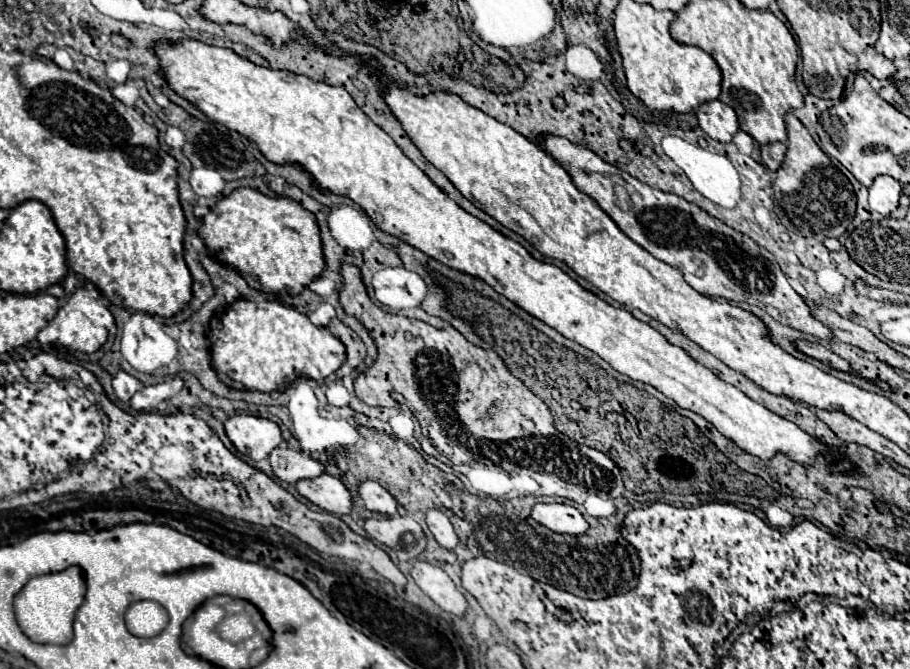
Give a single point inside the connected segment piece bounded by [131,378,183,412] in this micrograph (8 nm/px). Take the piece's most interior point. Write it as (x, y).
(147, 398)

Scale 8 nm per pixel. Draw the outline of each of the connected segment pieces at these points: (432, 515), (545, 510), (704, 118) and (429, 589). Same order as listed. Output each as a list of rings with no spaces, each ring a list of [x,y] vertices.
[[[429,510],[427,512],[427,526],[433,532],[439,546],[443,546],[447,550],[453,550],[457,546],[459,540],[457,540],[455,528],[441,510]]]
[[[535,504],[533,518],[557,534],[583,534],[589,528],[583,514],[569,504]]]
[[[721,100],[703,102],[695,110],[695,114],[697,114],[701,130],[709,134],[713,140],[731,142],[733,134],[739,130],[739,120],[737,120],[735,110]]]
[[[415,560],[411,576],[415,584],[445,612],[453,616],[463,616],[467,610],[467,600],[465,596],[457,590],[453,580],[439,568],[429,562]]]

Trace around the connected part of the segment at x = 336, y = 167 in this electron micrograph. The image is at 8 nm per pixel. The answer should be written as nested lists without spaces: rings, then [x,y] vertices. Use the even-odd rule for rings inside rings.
[[[191,38],[159,40],[153,44],[153,52],[159,58],[159,74],[167,80],[171,90],[175,90],[181,98],[189,100],[191,104],[195,104],[207,118],[221,122],[223,126],[237,130],[241,136],[253,140],[267,160],[275,164],[285,164],[285,162],[301,164],[307,172],[315,176],[315,182],[319,188],[347,196],[355,204],[359,204],[379,230],[401,238],[403,242],[415,246],[417,250],[447,264],[453,270],[481,278],[501,296],[505,296],[507,300],[511,300],[513,304],[517,304],[531,316],[539,318],[547,326],[555,328],[565,338],[575,340],[577,344],[599,354],[605,362],[609,362],[621,374],[627,374],[631,380],[641,380],[645,384],[651,384],[659,392],[663,392],[667,398],[675,400],[681,408],[689,408],[697,412],[707,422],[711,422],[725,438],[733,440],[739,448],[747,450],[749,454],[755,454],[757,458],[767,460],[775,456],[775,452],[783,452],[791,460],[811,466],[813,458],[819,452],[833,450],[833,448],[821,446],[817,440],[813,440],[807,432],[803,432],[793,422],[773,414],[759,402],[753,402],[735,386],[719,380],[709,368],[695,362],[679,346],[669,344],[665,336],[655,332],[649,324],[633,318],[625,310],[609,306],[605,300],[581,288],[573,278],[569,278],[557,266],[535,260],[521,244],[513,242],[511,238],[493,230],[483,220],[459,208],[399,150],[399,146],[375,122],[371,122],[371,118],[367,118],[367,114],[363,114],[363,110],[359,110],[359,106],[355,104],[355,100],[349,96],[347,90],[317,82],[303,74],[265,68],[235,54],[231,48],[209,46],[201,40],[191,40]]]

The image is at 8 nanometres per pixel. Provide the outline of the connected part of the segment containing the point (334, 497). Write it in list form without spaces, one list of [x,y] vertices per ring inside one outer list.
[[[323,474],[319,478],[299,482],[297,490],[307,500],[311,500],[315,506],[319,506],[335,516],[343,516],[343,514],[351,512],[351,494],[339,478]]]

